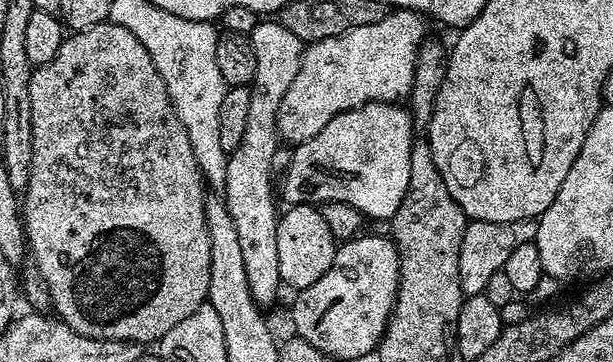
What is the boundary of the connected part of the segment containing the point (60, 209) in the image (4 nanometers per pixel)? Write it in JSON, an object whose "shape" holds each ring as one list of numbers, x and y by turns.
{"shape":[[105,22,81,32,72,32,65,35,62,46,58,46,58,54,54,54,48,64,33,67,30,110,34,126,34,154,30,162,28,186,22,193,22,221,31,259,46,282,55,315,69,324,79,336,99,340,130,340,141,346,147,346,151,340,152,343,159,342,166,330,178,326,182,318,194,314,194,310,198,310,198,306,207,301,210,286,210,234,204,213,204,176,194,158,186,126,182,126,166,90,166,82,162,82,162,74,158,74,154,66,154,58,150,58,146,46,142,46,142,42,138,42,138,38,130,34,126,26]]}

